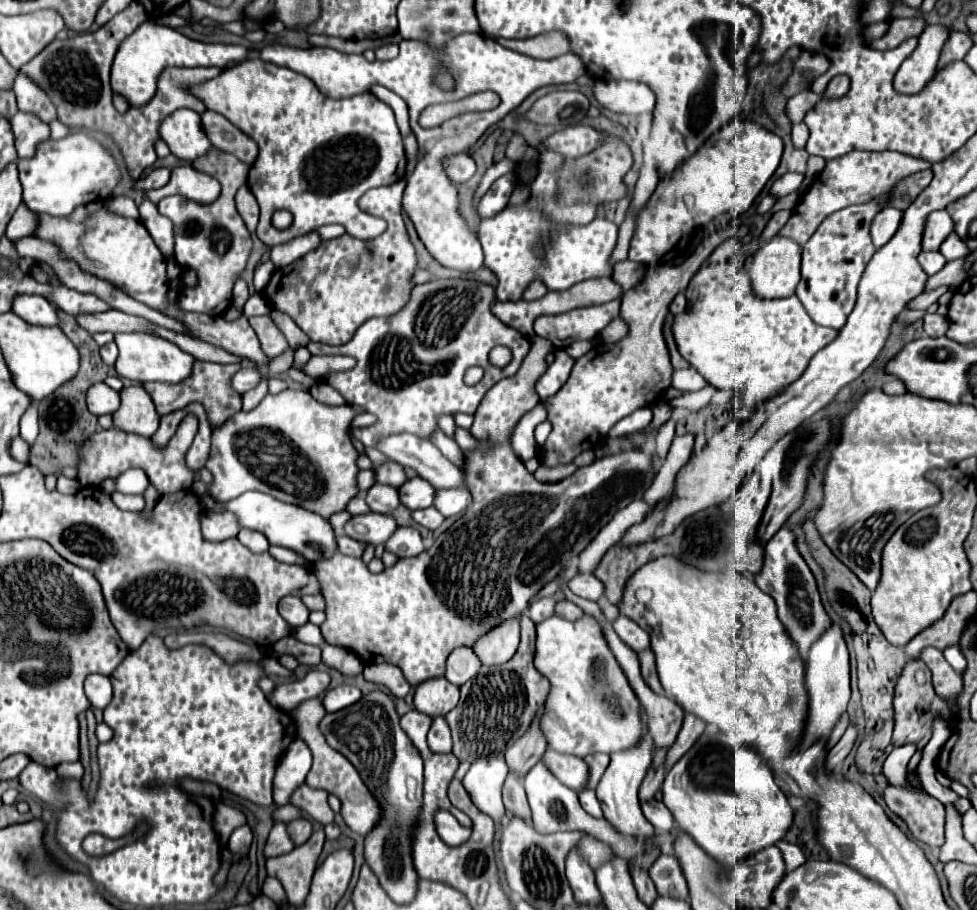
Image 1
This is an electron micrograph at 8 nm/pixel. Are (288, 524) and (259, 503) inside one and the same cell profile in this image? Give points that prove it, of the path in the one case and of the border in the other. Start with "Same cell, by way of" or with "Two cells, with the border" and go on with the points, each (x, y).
Same cell, by way of (273, 517)

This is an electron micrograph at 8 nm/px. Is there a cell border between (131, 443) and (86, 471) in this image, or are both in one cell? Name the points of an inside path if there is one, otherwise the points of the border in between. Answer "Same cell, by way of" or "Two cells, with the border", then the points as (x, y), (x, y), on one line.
Same cell, by way of (92, 470)

